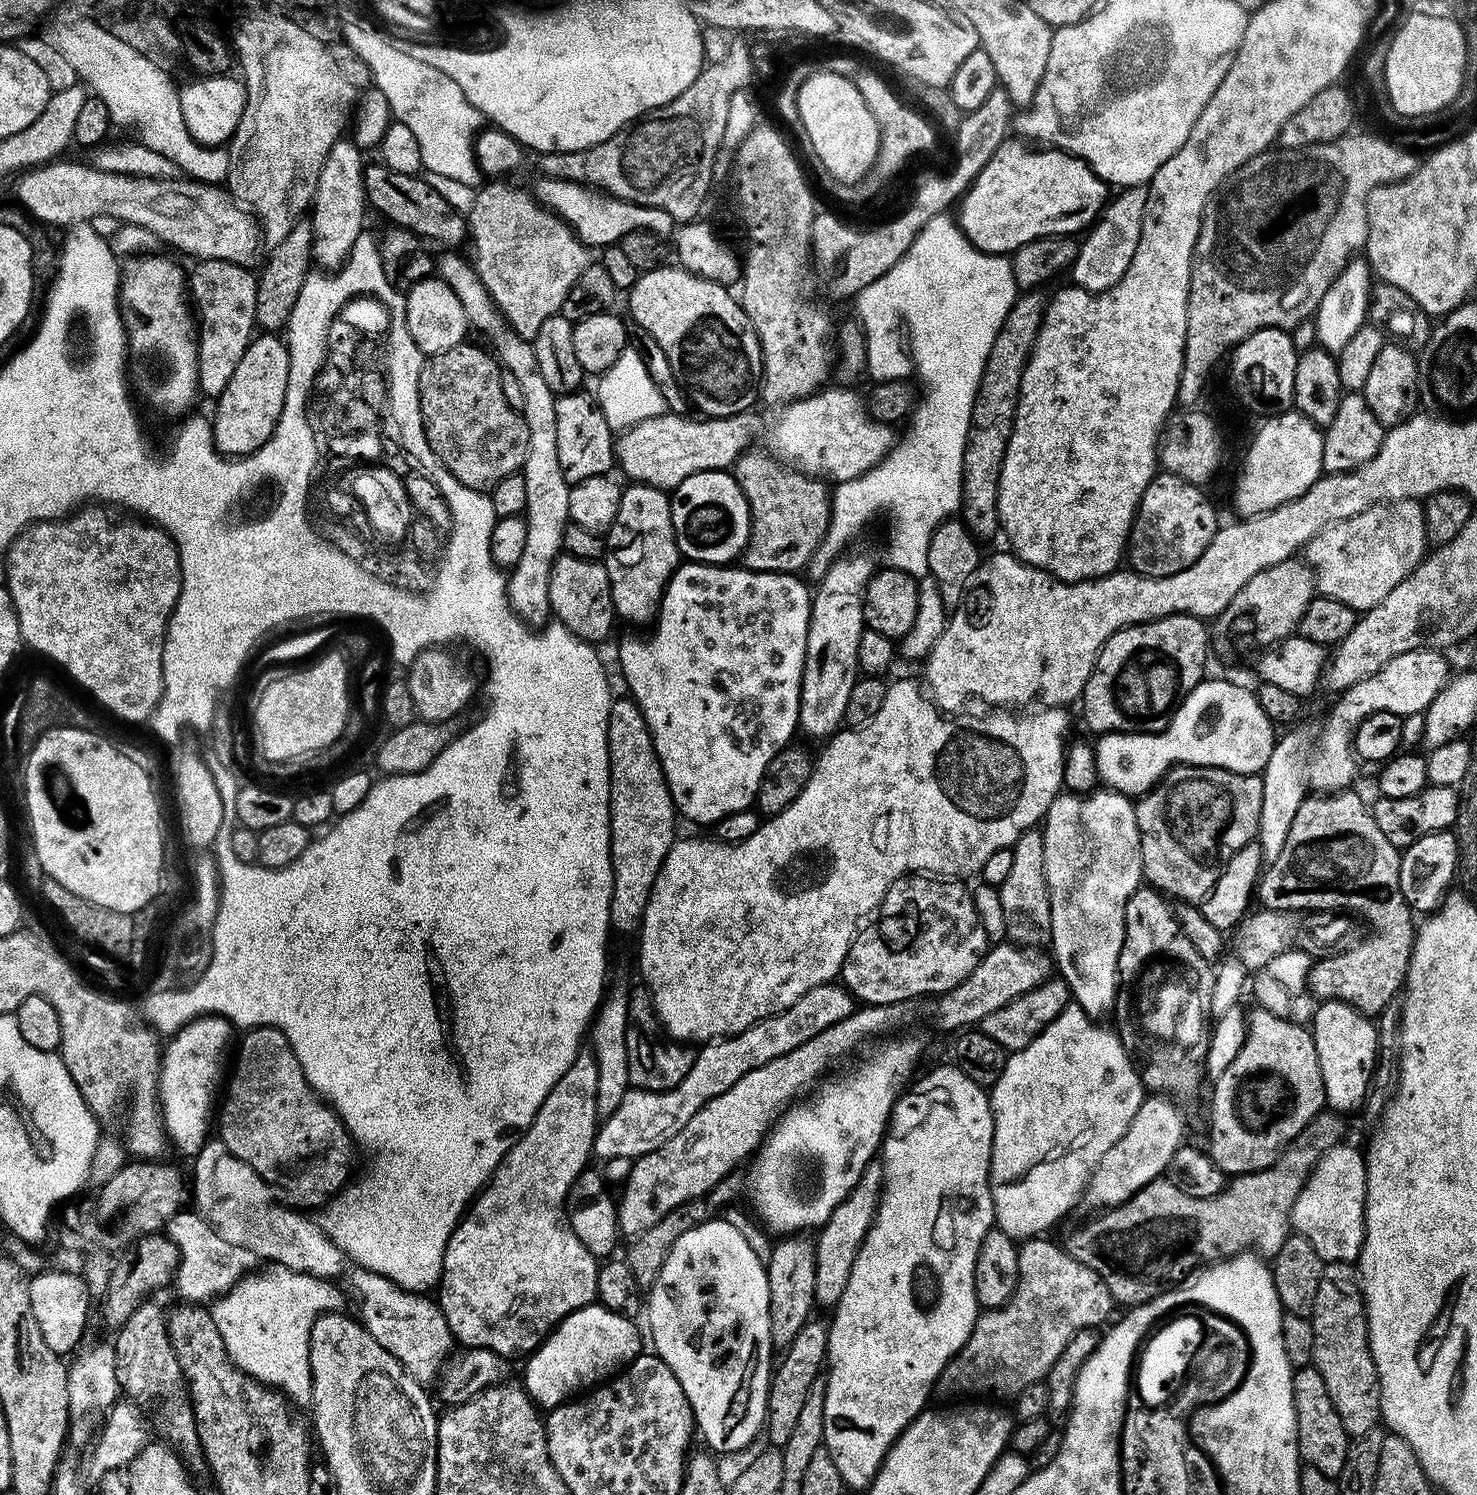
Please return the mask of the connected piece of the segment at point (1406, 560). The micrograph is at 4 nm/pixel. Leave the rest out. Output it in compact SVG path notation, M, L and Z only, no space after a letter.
M1373 506L1349 517L1329 522L1302 548L1302 556L1315 576L1315 591L1322 596L1342 602L1363 614L1381 603L1390 590L1402 582L1426 556L1426 533L1419 519L1408 524L1408 532L1387 512L1387 507Z

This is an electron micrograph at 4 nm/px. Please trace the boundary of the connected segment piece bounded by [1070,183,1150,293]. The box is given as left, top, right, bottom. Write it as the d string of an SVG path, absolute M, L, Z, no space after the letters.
M1138 183L1117 192L1120 193L1117 196L1115 193L1109 199L1096 223L1091 225L1090 231L1083 237L1085 240L1080 244L1080 253L1070 268L1070 272L1076 275L1075 283L1088 292L1104 292L1116 285L1130 266L1134 250L1138 250L1138 238L1142 238L1144 213L1150 199L1149 189L1143 183Z

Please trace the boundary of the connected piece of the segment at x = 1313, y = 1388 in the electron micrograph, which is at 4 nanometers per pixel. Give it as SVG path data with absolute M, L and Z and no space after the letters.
M1307 1366L1292 1374L1292 1404L1296 1407L1296 1443L1300 1445L1303 1463L1310 1468L1317 1468L1322 1474L1336 1478L1339 1472L1345 1471L1348 1462L1350 1437L1344 1429L1338 1410L1334 1410L1334 1402L1330 1402L1330 1394L1326 1390L1326 1382L1322 1374L1314 1366Z

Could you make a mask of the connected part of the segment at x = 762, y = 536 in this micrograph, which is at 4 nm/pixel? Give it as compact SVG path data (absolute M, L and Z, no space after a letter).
M741 458L736 461L734 465L734 475L736 480L740 484L740 489L744 492L744 497L748 499L748 508L752 511L752 535L750 537L750 543L746 549L746 560L749 565L757 572L786 572L789 574L800 574L800 571L808 564L808 559L812 556L812 551L816 548L816 543L823 538L824 532L829 531L830 519L828 520L828 515L833 515L834 504L830 499L830 492L828 492L824 487L826 487L825 481L820 478L813 478L811 475L805 474L806 476L795 476L792 472L786 472L790 470L781 470L779 467L771 468L764 460L748 460L749 458Z

